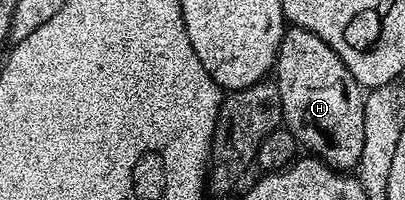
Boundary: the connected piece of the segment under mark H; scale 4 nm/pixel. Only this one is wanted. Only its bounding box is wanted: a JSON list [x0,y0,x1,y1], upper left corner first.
[276,27,366,169]

